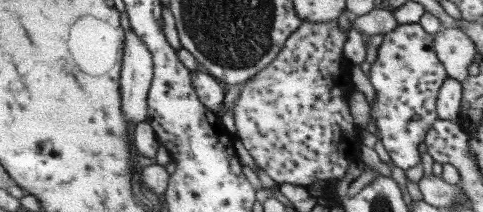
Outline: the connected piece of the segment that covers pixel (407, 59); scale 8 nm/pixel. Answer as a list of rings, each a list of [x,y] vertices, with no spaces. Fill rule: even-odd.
[[[419,23],[402,24],[384,36],[371,66],[369,79],[376,94],[371,116],[376,120],[380,140],[392,163],[404,171],[422,162],[420,153],[428,131],[439,118],[439,94],[449,75],[435,44],[435,36]]]

